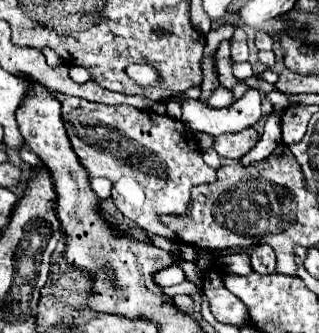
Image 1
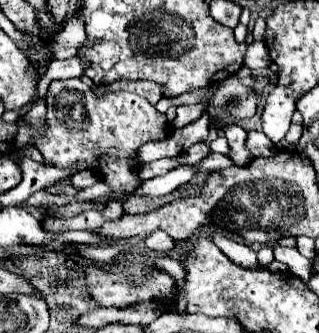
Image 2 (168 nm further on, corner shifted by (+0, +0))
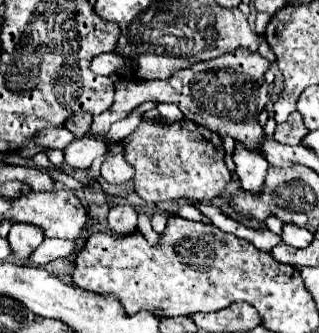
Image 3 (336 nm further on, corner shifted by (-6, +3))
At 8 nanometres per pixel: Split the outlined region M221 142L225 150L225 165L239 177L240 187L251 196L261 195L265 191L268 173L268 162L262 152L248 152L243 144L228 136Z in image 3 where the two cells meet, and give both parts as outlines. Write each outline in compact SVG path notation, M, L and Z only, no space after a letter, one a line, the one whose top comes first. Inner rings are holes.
M226 136L225 138L221 139L222 147L224 147L225 150L225 165L227 165L227 169L229 169L230 172L235 172L236 164L233 162L233 156L232 153L234 153L235 144L236 141L232 140L231 137Z
M235 144L232 153L236 164L235 173L241 182L240 187L251 196L261 195L265 191L268 162L262 152L248 152L243 144Z

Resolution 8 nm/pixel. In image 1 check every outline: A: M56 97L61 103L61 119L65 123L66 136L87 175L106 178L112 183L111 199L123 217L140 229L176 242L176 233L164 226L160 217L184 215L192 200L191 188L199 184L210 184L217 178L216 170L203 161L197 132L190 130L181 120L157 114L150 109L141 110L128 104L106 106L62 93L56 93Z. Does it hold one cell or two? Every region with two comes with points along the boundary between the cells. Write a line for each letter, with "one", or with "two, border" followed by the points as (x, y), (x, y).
A: one

